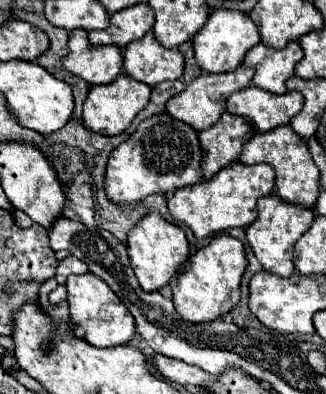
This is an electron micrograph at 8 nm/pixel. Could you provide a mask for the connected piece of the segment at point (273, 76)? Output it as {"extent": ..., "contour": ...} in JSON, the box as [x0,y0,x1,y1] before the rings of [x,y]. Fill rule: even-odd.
{"extent":[243,41,303,93],"contour":[[[297,41],[287,43],[283,49],[259,43],[247,51],[243,65],[255,69],[253,85],[271,93],[287,93],[285,81],[295,75],[295,63],[301,59],[303,51]]]}

